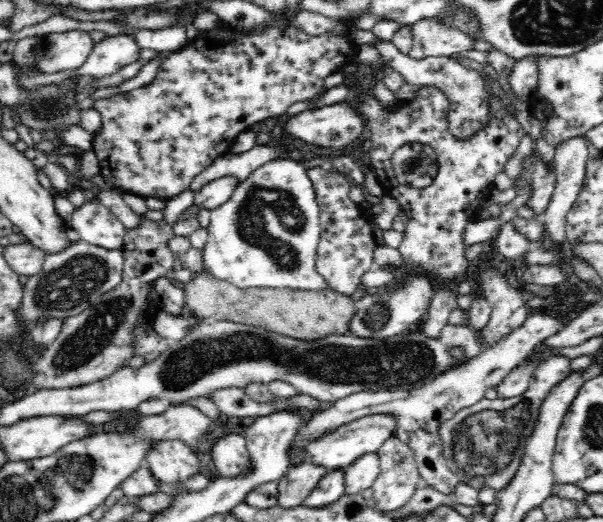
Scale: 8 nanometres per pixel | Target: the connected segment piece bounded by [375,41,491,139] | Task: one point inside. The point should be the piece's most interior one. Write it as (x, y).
(469, 108)

